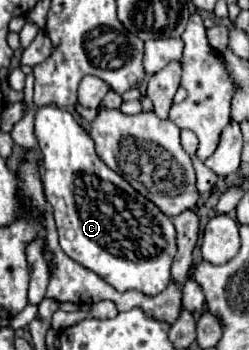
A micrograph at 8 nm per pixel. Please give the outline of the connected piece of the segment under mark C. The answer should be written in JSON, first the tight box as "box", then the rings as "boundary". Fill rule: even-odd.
{"box":[35,104,177,296],"boundary":[[[53,104],[35,112],[35,136],[43,154],[43,186],[45,198],[53,206],[53,216],[59,232],[59,244],[63,252],[93,270],[117,292],[139,290],[147,296],[155,296],[171,282],[171,262],[177,252],[175,226],[151,200],[141,196],[123,176],[113,172],[95,152],[91,136],[77,124],[73,114]]]}

